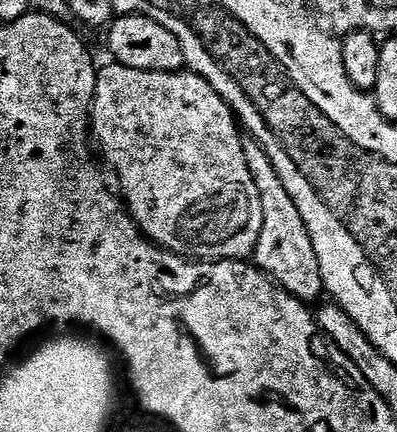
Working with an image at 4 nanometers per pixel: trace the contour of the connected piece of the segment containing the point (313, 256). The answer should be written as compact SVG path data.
M250 134L242 137L241 150L253 180L257 186L257 194L261 200L261 234L257 234L257 242L253 253L253 263L259 271L264 272L267 279L272 280L279 288L284 288L289 295L304 302L318 301L324 295L321 266L317 266L317 254L313 250L313 242L309 238L309 230L301 218L301 212L289 198L289 190L273 170L273 162L265 150Z

